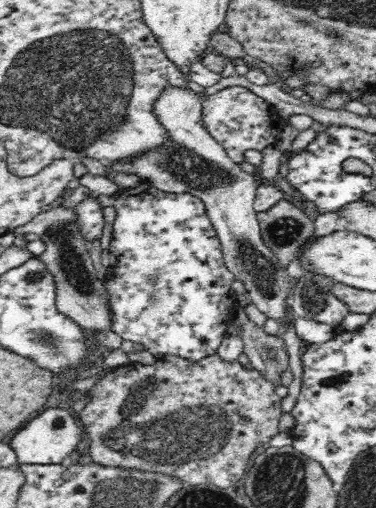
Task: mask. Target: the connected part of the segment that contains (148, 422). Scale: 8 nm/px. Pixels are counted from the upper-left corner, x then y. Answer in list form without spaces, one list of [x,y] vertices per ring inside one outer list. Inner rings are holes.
[[[217,354],[208,355],[200,359],[199,362],[190,363],[175,355],[157,358],[154,366],[146,367],[142,364],[128,362],[120,367],[112,368],[104,375],[98,377],[98,381],[92,385],[92,389],[86,391],[86,403],[84,409],[80,411],[78,419],[88,435],[88,455],[94,463],[104,466],[123,467],[126,469],[142,468],[154,472],[164,472],[164,474],[174,474],[184,483],[190,485],[212,484],[222,489],[232,487],[236,481],[240,481],[246,473],[248,467],[252,467],[252,455],[260,455],[264,447],[268,447],[270,440],[279,434],[280,405],[282,399],[275,393],[275,388],[250,368],[243,368],[238,361],[226,363]]]

